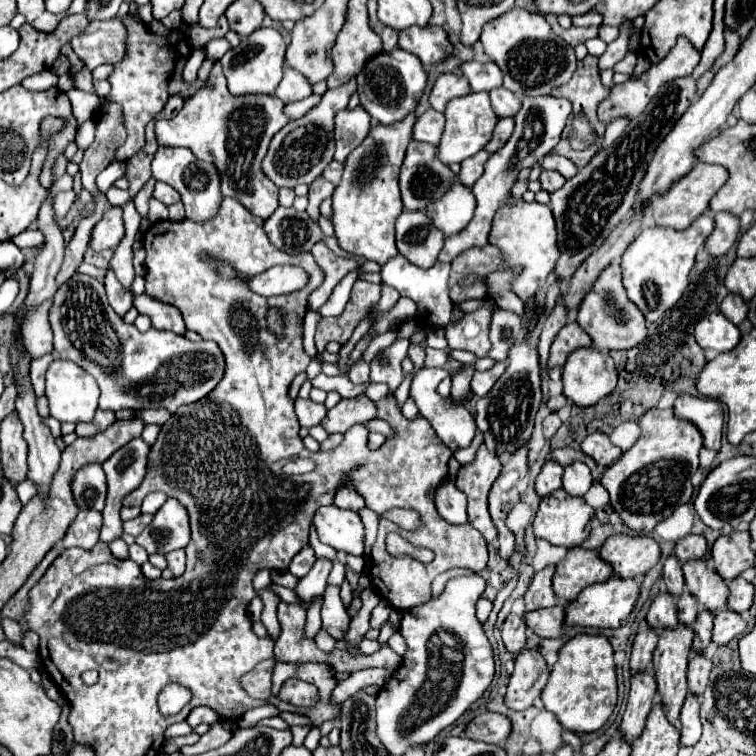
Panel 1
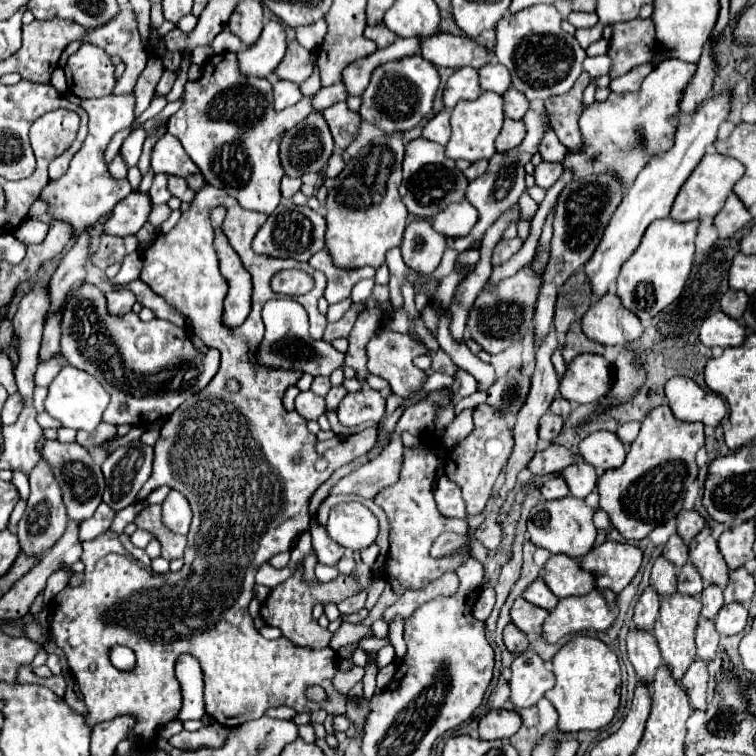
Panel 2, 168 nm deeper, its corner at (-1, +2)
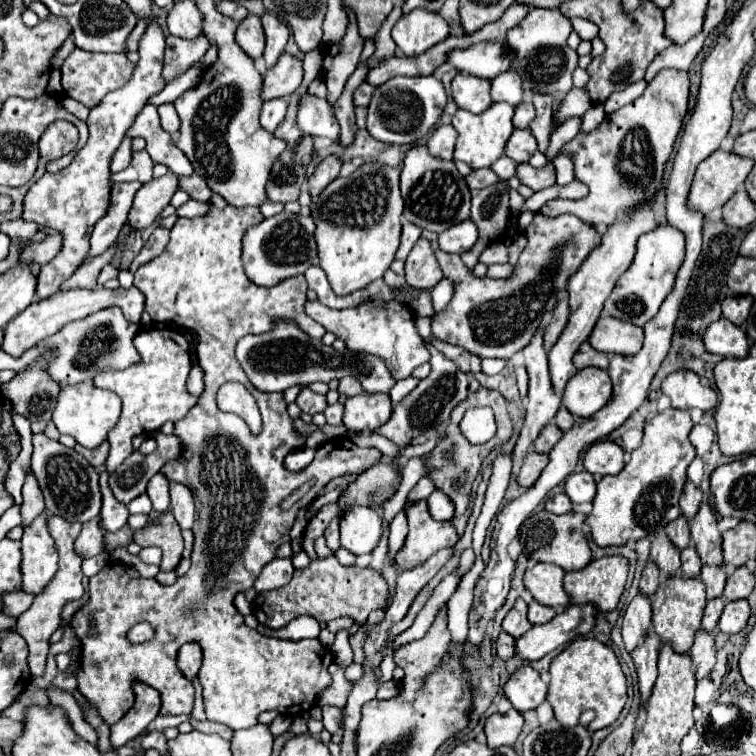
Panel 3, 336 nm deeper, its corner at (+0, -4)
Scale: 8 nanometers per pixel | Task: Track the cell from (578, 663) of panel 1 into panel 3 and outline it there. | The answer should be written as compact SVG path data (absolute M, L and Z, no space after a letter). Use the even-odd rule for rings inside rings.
M577 638L551 660L549 672L551 682L547 702L553 706L559 724L577 726L581 712L587 708L597 712L595 720L589 724L591 732L605 728L619 718L623 704L627 700L627 682L617 662L617 656L605 644L597 642L595 638Z

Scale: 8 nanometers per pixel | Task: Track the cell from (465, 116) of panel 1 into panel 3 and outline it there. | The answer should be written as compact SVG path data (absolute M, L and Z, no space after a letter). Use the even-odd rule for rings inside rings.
M495 102L481 114L457 110L455 116L453 116L453 128L459 132L459 138L457 138L457 144L455 144L453 160L463 160L471 168L487 168L495 160L499 160L503 156L505 142L513 132L511 116L513 116L513 106L509 106L505 102Z

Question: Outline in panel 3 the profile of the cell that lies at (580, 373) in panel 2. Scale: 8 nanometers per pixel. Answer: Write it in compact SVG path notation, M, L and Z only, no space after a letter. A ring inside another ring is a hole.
M583 368L573 380L565 386L563 406L581 418L593 416L599 408L603 408L611 398L611 384L607 370L601 368Z

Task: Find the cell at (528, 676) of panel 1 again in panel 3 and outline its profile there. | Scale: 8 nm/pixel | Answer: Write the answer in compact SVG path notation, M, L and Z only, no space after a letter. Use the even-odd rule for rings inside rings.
M531 666L517 668L503 690L513 708L519 712L537 708L547 696L547 684L541 680L541 674Z

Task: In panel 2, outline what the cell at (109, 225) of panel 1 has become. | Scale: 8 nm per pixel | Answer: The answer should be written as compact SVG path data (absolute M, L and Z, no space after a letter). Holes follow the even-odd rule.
M132 192L114 208L114 214L110 214L106 222L106 234L112 234L112 236L136 234L148 220L150 210L152 210L150 194Z

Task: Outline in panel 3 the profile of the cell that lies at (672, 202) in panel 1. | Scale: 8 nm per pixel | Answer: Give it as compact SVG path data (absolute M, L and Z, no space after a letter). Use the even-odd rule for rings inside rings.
M717 150L703 160L695 172L695 180L689 192L689 208L697 208L701 214L723 206L741 186L751 172L753 162L733 152Z

